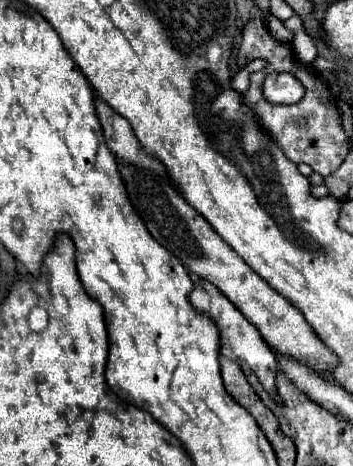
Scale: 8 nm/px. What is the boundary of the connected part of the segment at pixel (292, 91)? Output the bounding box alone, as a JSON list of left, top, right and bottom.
[263,73,303,104]

